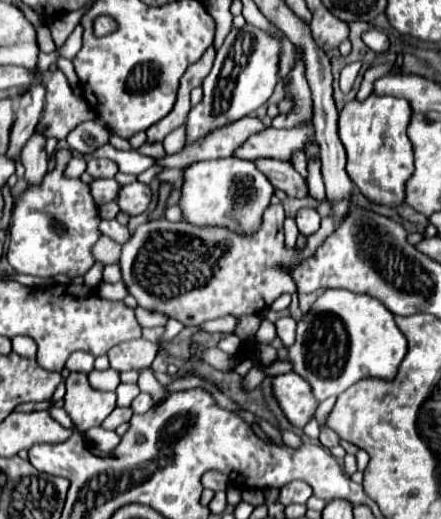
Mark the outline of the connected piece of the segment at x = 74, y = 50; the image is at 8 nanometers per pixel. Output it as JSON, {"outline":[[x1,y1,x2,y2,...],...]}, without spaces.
{"outline":[[78,25,66,40,64,48,60,50,60,54,62,54,64,58,72,60,72,58,74,58,74,56,80,52,80,49,82,48,82,35,83,27,81,25]]}

